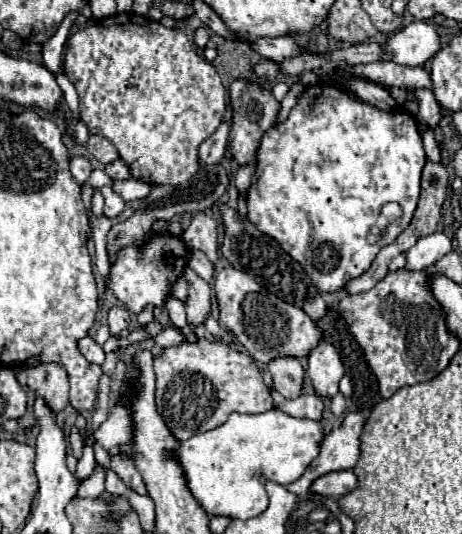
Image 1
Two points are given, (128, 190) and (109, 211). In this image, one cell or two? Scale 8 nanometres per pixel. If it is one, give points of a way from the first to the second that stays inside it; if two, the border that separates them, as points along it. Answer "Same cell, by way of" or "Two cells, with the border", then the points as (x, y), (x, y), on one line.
Two cells, with the border (112, 186), (112, 189), (120, 197), (122, 197), (122, 199), (125, 202)

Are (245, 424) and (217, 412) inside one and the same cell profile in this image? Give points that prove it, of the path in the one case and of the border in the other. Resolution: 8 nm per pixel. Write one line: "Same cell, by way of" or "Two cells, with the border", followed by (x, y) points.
Two cells, with the border (179, 442), (188, 440), (198, 433), (206, 433), (206, 431), (217, 429), (220, 425), (226, 423), (232, 413), (258, 414), (269, 411), (275, 406)

